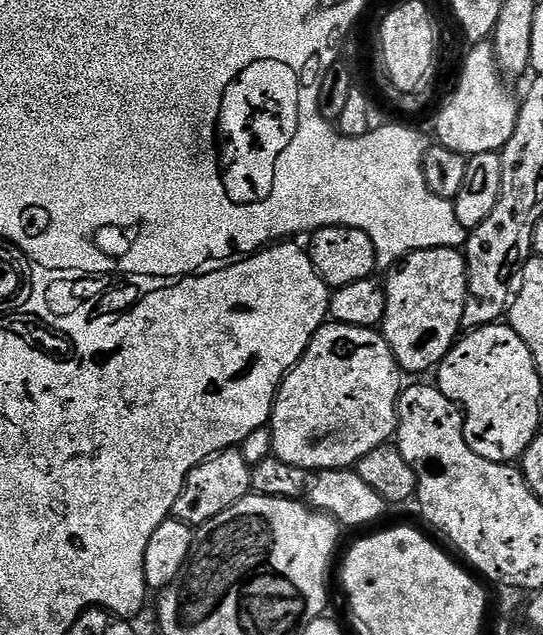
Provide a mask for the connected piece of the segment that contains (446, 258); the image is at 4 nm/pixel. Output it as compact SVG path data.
M429 248L411 252L385 277L386 309L380 325L382 337L388 342L403 373L437 369L459 339L462 311L466 305L466 258L457 248Z

